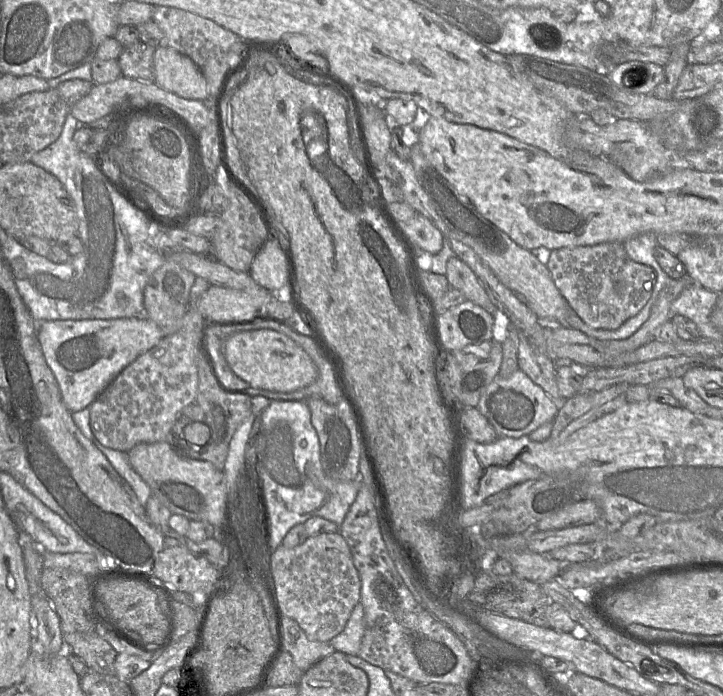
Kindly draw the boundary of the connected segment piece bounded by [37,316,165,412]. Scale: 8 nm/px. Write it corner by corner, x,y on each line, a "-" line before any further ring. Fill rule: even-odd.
145,316
42,321
37,335
62,400
71,412
90,406
128,365
165,337
159,326

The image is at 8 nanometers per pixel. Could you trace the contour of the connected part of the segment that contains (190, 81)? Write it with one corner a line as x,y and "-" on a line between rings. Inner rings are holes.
156,47
154,81
163,89
188,100
208,97
208,84
198,65
176,49

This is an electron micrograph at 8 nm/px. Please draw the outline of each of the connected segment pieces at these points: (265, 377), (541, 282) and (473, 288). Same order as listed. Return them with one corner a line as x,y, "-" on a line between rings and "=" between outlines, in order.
274,330
231,335
224,342
224,356
231,370
252,388
287,393
305,388
318,378
310,356
291,338
=
416,126
416,137
418,140
411,147
410,163
412,164
416,177
426,192
431,204
442,218
446,226
452,231
456,238
471,247
482,259
485,265
495,274
500,282
523,299
526,305
537,315
540,321
552,322
556,326
569,328
567,323
568,308
571,308
566,299
556,287
552,276
546,265
530,251
516,244
506,233
501,231
492,222
486,219
472,204
468,197
460,194
431,164
422,152
419,143
419,132
=
453,256
448,260
445,276
449,281
450,287
460,290
466,297
466,300
472,301
484,310
492,313
492,315
498,309
491,302
475,273
457,256

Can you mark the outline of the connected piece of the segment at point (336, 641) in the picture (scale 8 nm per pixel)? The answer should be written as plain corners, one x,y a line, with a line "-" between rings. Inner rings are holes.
361,602
353,608
351,615
341,633
332,638
329,643
335,651
345,655
357,656
364,634
364,609

